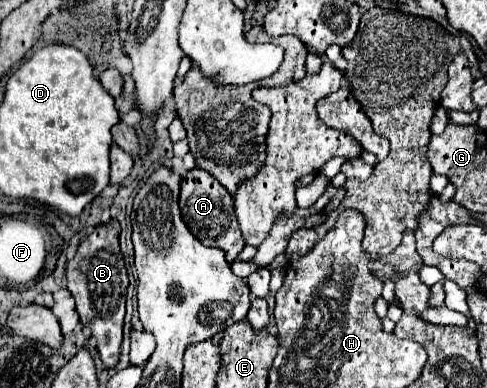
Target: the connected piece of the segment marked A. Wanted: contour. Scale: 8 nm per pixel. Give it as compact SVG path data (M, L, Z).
M193 168L191 172L187 172L187 176L183 178L183 186L181 186L181 196L179 196L179 204L181 204L181 214L185 224L189 226L189 230L193 232L193 236L205 244L205 246L213 246L213 248L221 248L227 254L227 262L231 264L237 254L243 250L245 240L241 236L239 230L239 222L235 218L235 210L233 210L233 196L229 194L229 190L225 186L221 186L211 174L207 174L201 168Z

